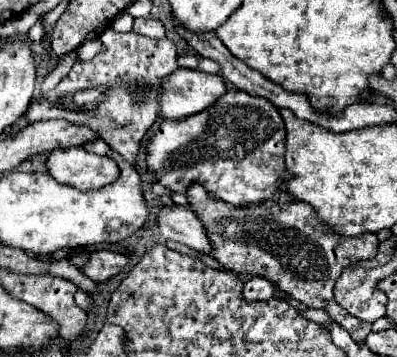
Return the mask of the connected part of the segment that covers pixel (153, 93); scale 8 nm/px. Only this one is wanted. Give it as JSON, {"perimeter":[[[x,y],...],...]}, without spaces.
{"perimeter":[[[107,27],[101,35],[101,53],[91,63],[75,63],[73,69],[61,79],[61,83],[49,91],[47,95],[41,95],[37,101],[33,101],[27,109],[29,123],[33,121],[45,121],[45,119],[65,119],[73,125],[83,125],[95,131],[113,151],[117,151],[127,163],[137,167],[137,155],[139,145],[147,129],[157,121],[159,109],[161,109],[161,95],[163,95],[163,79],[169,77],[173,71],[179,69],[177,63],[177,51],[171,39],[151,39],[137,35],[133,31],[129,33],[117,33]]]}

